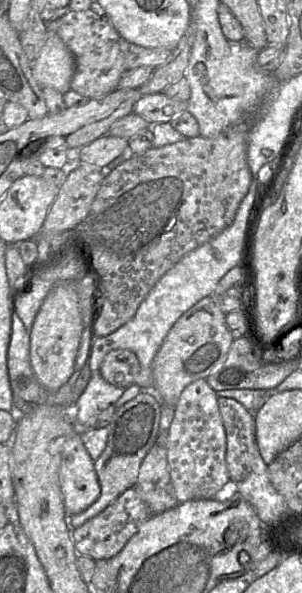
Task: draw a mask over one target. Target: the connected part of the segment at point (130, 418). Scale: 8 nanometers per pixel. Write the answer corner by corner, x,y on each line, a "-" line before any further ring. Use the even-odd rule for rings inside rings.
141,392
116,410
112,422
108,426
106,447
99,458
94,461
94,468
101,488
100,496
84,512
69,516
71,532
100,514
123,492
135,486
141,464
158,437
161,407
162,402
147,392

